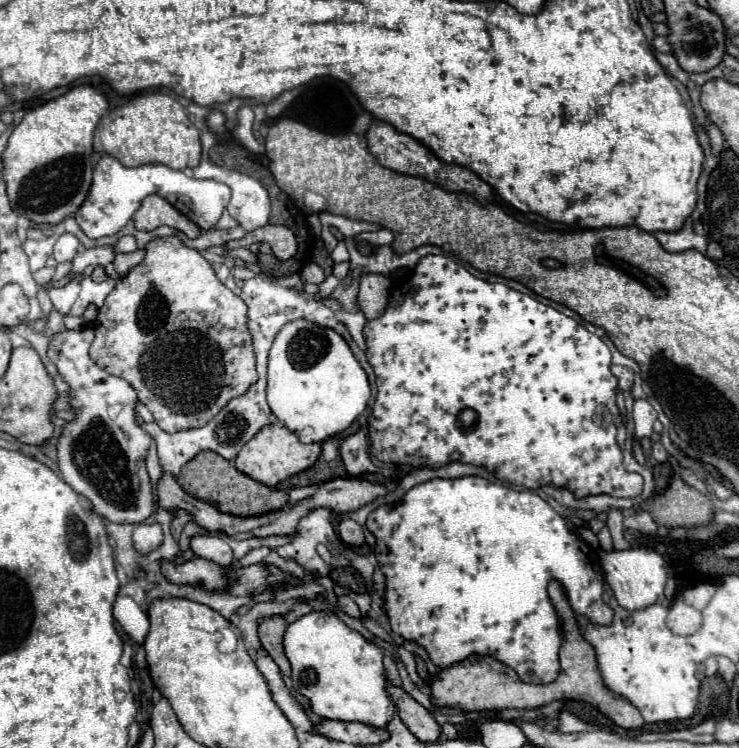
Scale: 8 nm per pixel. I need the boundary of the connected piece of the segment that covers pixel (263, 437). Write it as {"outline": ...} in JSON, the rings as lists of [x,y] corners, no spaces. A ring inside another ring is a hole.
{"outline":[[[271,424],[261,428],[239,452],[239,456],[235,458],[235,466],[239,468],[239,472],[251,476],[253,480],[265,484],[265,486],[277,486],[279,482],[283,482],[289,476],[295,476],[307,468],[311,468],[315,464],[315,460],[321,454],[321,444],[303,444],[299,442],[299,438],[289,432],[283,424]]]}

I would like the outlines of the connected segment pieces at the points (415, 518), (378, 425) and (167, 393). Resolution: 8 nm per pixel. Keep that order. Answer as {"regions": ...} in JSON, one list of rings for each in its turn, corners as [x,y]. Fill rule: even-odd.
{"regions":[[[[464,476],[455,479],[435,478],[411,488],[401,498],[401,502],[397,502],[393,508],[387,508],[387,506],[375,508],[369,514],[369,518],[367,518],[367,528],[377,538],[375,556],[377,556],[381,572],[387,578],[385,612],[389,616],[391,630],[395,634],[403,636],[405,640],[411,640],[411,642],[423,646],[427,650],[429,658],[433,660],[433,664],[439,666],[439,668],[447,668],[451,664],[457,664],[457,662],[465,660],[471,654],[481,654],[481,656],[493,656],[499,662],[511,666],[519,674],[519,678],[523,682],[547,684],[547,682],[555,680],[560,672],[559,649],[561,647],[561,632],[559,632],[557,612],[555,612],[551,600],[547,598],[547,584],[549,584],[551,578],[555,578],[555,580],[559,580],[563,584],[571,608],[575,612],[579,612],[579,614],[589,616],[589,620],[593,624],[609,624],[611,618],[613,618],[613,610],[601,600],[601,594],[603,594],[603,570],[601,570],[599,558],[595,556],[595,552],[591,552],[585,546],[585,542],[581,542],[567,528],[567,522],[555,510],[551,510],[551,506],[543,498],[539,498],[535,492],[517,492],[517,490],[493,484],[493,482],[489,482],[485,478],[477,478],[477,476]]],[[[425,256],[415,266],[415,272],[409,282],[409,292],[397,302],[393,302],[383,316],[369,320],[365,324],[365,340],[367,340],[367,360],[375,370],[377,376],[377,398],[375,406],[369,412],[369,440],[371,440],[371,454],[381,462],[393,462],[403,464],[403,456],[411,456],[419,460],[419,464],[437,468],[447,462],[467,462],[475,466],[485,466],[489,472],[493,472],[499,480],[507,480],[515,486],[525,486],[531,490],[537,490],[541,486],[565,486],[577,496],[587,494],[609,494],[609,496],[621,496],[621,498],[635,498],[641,494],[643,478],[637,473],[629,473],[623,466],[623,454],[615,442],[617,428],[622,424],[619,408],[615,404],[617,394],[617,380],[611,374],[611,352],[605,346],[601,338],[591,334],[587,328],[577,324],[573,318],[567,318],[565,314],[557,312],[551,306],[541,304],[539,300],[521,294],[505,284],[491,284],[481,278],[475,278],[469,274],[461,264],[447,256]],[[471,408],[477,418],[471,426],[463,426],[459,422],[461,410]]],[[[179,236],[155,238],[143,250],[143,262],[117,282],[99,308],[91,360],[109,374],[127,380],[135,388],[139,402],[149,408],[157,426],[165,432],[201,428],[231,398],[245,394],[257,380],[255,354],[247,330],[247,306],[215,278],[211,264]]]]}

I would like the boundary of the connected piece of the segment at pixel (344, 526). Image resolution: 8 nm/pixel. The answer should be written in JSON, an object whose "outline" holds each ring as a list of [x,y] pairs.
{"outline":[[[351,518],[341,520],[337,532],[339,532],[339,538],[341,538],[345,544],[349,544],[349,546],[359,546],[359,544],[363,544],[363,540],[365,540],[365,538],[363,538],[363,528],[361,528],[357,522],[353,522]]]}

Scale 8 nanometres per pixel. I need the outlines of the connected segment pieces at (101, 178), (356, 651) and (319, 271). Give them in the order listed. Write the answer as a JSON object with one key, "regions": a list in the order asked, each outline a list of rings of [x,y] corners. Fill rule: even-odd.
{"regions":[[[[101,156],[101,160],[97,162],[97,166],[93,170],[91,190],[89,190],[83,206],[75,214],[77,224],[91,240],[97,240],[103,236],[113,236],[133,218],[133,214],[139,210],[141,202],[149,194],[157,194],[157,196],[165,198],[187,218],[195,220],[203,230],[209,230],[217,224],[217,220],[221,218],[221,214],[227,208],[229,198],[231,198],[231,190],[217,180],[189,178],[183,172],[171,170],[163,164],[125,168],[113,156]],[[201,220],[203,220],[203,224],[201,224]]],[[[311,612],[289,624],[283,646],[291,662],[293,688],[309,700],[317,716],[371,724],[373,728],[385,728],[393,720],[395,706],[383,688],[383,650],[345,626],[333,612]]],[[[307,264],[303,270],[301,270],[301,280],[303,282],[313,282],[313,284],[321,284],[321,282],[325,282],[325,272],[323,272],[323,268],[321,266],[317,266],[317,264]]]]}

